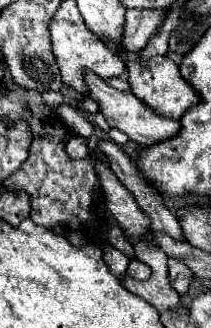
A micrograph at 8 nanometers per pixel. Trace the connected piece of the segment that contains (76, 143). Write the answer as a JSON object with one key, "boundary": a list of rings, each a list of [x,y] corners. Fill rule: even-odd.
{"boundary":[[[76,135],[66,145],[66,152],[71,159],[82,159],[89,155],[88,138]]]}

